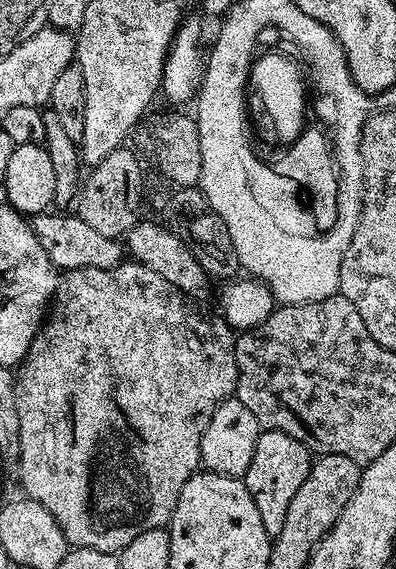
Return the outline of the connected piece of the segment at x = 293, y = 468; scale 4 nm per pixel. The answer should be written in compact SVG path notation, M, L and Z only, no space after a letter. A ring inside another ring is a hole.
M276 429L260 432L257 451L253 451L253 463L249 463L249 471L241 480L243 486L249 491L249 495L253 495L253 503L257 503L261 523L273 539L281 535L285 515L289 512L289 503L293 503L293 495L297 495L301 483L305 483L311 470L312 460L311 450L306 449L297 439Z

